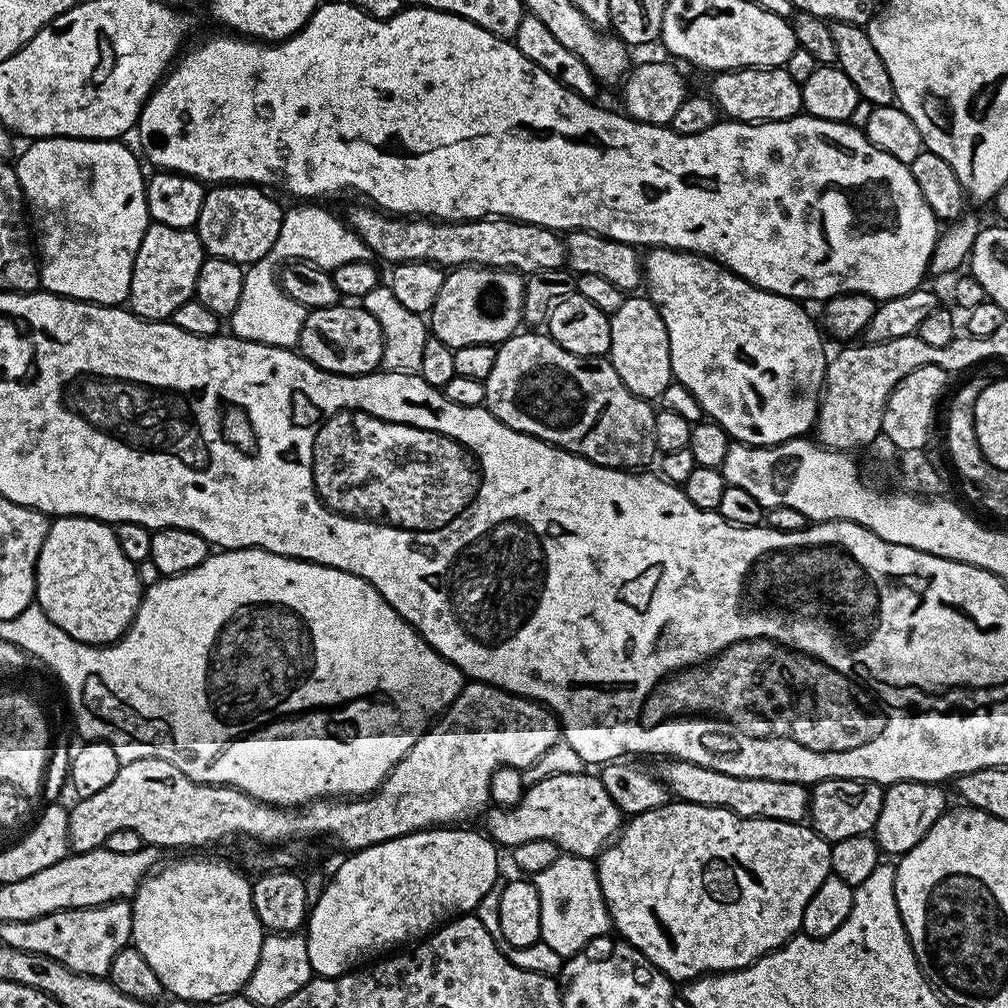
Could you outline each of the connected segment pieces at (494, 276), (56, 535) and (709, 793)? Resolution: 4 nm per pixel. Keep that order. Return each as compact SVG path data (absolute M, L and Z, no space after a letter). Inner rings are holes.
M465 266L449 271L430 313L431 335L454 350L475 344L503 344L516 335L524 319L524 282L519 271L506 268Z
M62 516L53 519L42 542L42 550L36 563L35 603L70 638L83 644L103 646L120 639L132 624L140 605L142 585L137 565L122 554L115 531L103 520L91 520L88 516Z
M664 758L654 768L654 775L669 789L677 801L711 808L728 808L739 816L761 816L764 820L801 823L808 815L809 789L798 782L770 778L741 778L698 766L689 760Z

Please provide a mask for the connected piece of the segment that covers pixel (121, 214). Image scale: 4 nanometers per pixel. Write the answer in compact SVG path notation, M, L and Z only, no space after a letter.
M50 136L46 140L32 140L29 145L14 167L30 209L31 223L38 233L40 288L56 296L68 296L71 300L90 304L123 305L130 290L134 258L150 223L146 172L140 169L141 161L138 156L136 161L135 154L120 140L75 140L69 136Z

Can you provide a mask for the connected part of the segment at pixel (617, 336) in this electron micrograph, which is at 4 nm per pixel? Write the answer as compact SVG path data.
M629 295L622 302L622 306L618 306L618 310L611 313L608 356L618 378L622 378L624 385L643 400L652 402L655 401L655 396L656 399L663 397L666 389L674 382L666 322L662 322L662 314L647 295Z

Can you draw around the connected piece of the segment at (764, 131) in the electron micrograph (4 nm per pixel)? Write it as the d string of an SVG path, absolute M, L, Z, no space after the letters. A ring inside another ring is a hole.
M344 2L344 4L321 3L306 22L306 26L302 26L302 30L295 32L289 40L261 42L245 38L239 34L224 35L228 36L212 36L209 40L194 45L192 49L189 47L172 65L168 75L157 84L147 102L144 103L144 109L141 110L138 121L138 133L140 132L140 144L144 147L145 157L143 156L143 159L145 161L148 159L153 164L151 166L153 169L166 172L181 172L184 176L192 176L195 180L207 182L212 186L221 184L254 184L257 186L281 184L292 196L332 196L335 192L344 192L349 188L352 192L361 192L365 196L361 197L365 201L371 202L375 207L389 214L405 218L431 218L445 222L483 220L488 217L521 220L523 224L537 224L543 228L551 228L561 234L582 231L597 232L600 236L609 236L611 240L617 240L623 244L633 246L644 244L643 246L648 248L676 248L679 252L696 252L699 256L708 256L711 260L716 260L732 272L738 273L744 280L757 284L758 287L764 288L768 292L776 292L779 296L790 296L792 299L801 302L809 302L808 300L827 302L831 296L840 296L843 292L865 292L867 296L871 296L877 302L898 298L902 294L910 294L915 288L921 287L923 280L920 279L925 279L932 251L942 231L934 210L930 210L930 206L926 206L926 198L922 198L922 190L918 190L918 182L914 182L911 167L898 162L898 158L893 158L891 154L886 154L886 150L878 150L878 146L874 146L874 142L870 142L865 136L863 128L855 128L851 122L823 120L807 114L791 116L789 120L762 122L761 124L743 124L740 120L725 119L723 122L717 122L714 126L710 126L710 130L702 130L702 134L678 134L670 126L643 124L633 120L627 114L621 114L619 111L617 111L618 113L607 112L606 109L599 108L598 105L592 104L596 102L579 96L578 93L570 91L569 88L562 86L554 78L550 78L550 74L546 74L546 70L542 70L542 66L530 62L530 58L526 58L522 54L522 50L518 50L512 40L498 38L494 34L490 34L490 30L482 30L482 26L478 26L453 12L406 6L398 14L394 14L394 18L375 20L367 16L362 10L358 10L350 2Z

